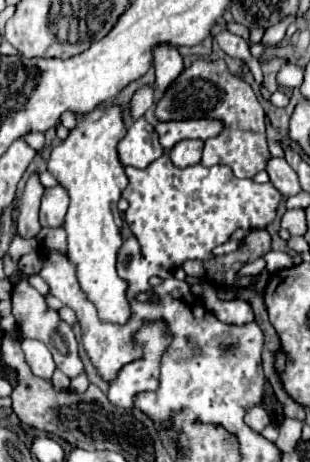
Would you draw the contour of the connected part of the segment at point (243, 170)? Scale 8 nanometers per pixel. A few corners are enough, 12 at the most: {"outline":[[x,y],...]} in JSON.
{"outline":[[223,60],[177,78],[177,112],[223,118],[203,166],[253,178],[269,160],[265,112]]}

